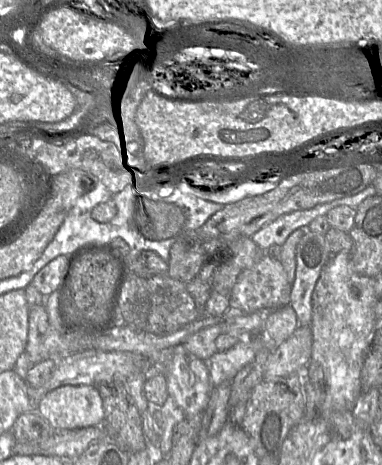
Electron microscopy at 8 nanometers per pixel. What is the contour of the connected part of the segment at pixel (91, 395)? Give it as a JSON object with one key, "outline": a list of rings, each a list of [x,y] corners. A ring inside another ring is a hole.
{"outline":[[[62,386],[49,392],[37,412],[54,429],[79,429],[104,423],[104,408],[95,386]]]}

